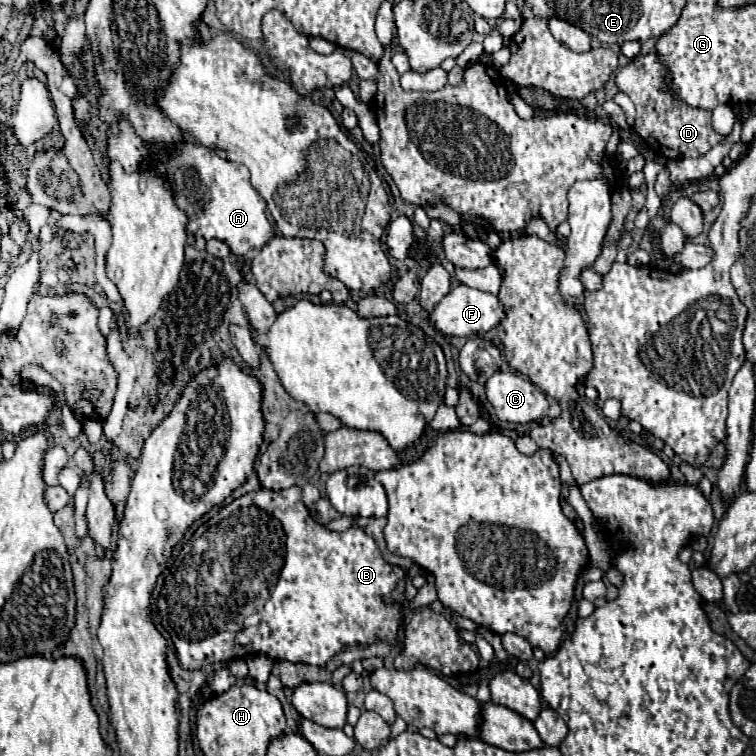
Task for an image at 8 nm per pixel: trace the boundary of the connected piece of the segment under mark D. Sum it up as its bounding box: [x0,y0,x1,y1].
[615,53,723,159]

